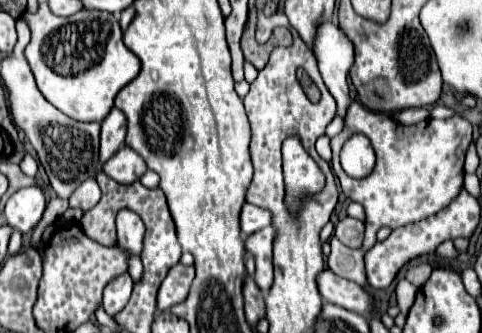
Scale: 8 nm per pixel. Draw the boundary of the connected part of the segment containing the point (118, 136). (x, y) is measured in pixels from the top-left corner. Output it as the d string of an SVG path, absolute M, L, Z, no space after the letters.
M113 108L101 122L101 162L107 162L123 146L125 130L127 130L125 114Z

